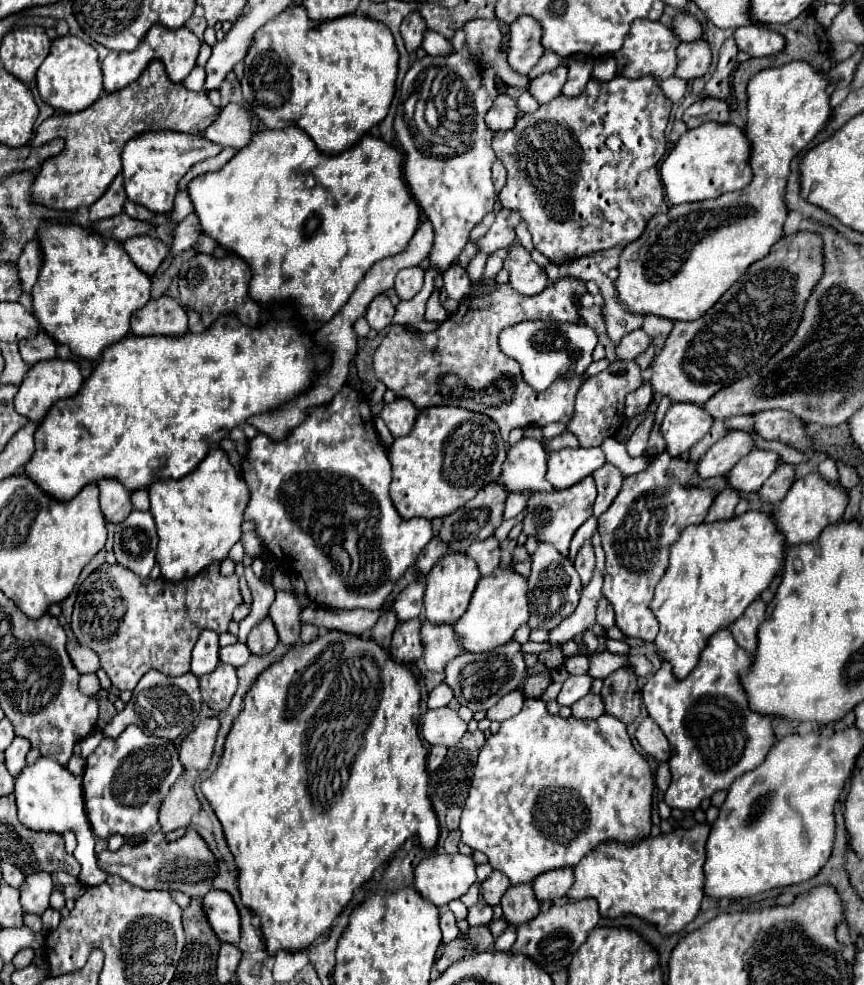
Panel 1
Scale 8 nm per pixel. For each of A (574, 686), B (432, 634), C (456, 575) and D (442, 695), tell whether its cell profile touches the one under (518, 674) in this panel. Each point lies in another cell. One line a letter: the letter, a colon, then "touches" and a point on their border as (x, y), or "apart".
A: apart
B: touches (452, 660)
C: apart
D: touches (449, 688)

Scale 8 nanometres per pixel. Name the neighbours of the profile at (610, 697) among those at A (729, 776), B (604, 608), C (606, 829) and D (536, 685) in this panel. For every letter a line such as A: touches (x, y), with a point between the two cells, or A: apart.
A: touches (641, 699)
B: apart
C: touches (616, 717)
D: apart

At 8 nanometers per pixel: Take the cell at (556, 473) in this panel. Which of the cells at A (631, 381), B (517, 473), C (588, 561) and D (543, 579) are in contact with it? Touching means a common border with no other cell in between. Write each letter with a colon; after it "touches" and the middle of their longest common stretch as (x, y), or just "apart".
A: touches (589, 447)
B: touches (545, 473)
C: apart
D: apart

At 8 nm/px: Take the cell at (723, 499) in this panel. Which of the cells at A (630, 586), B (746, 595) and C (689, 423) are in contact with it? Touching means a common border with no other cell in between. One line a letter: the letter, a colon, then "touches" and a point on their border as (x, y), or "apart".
A: touches (710, 507)
B: touches (720, 519)
C: apart

